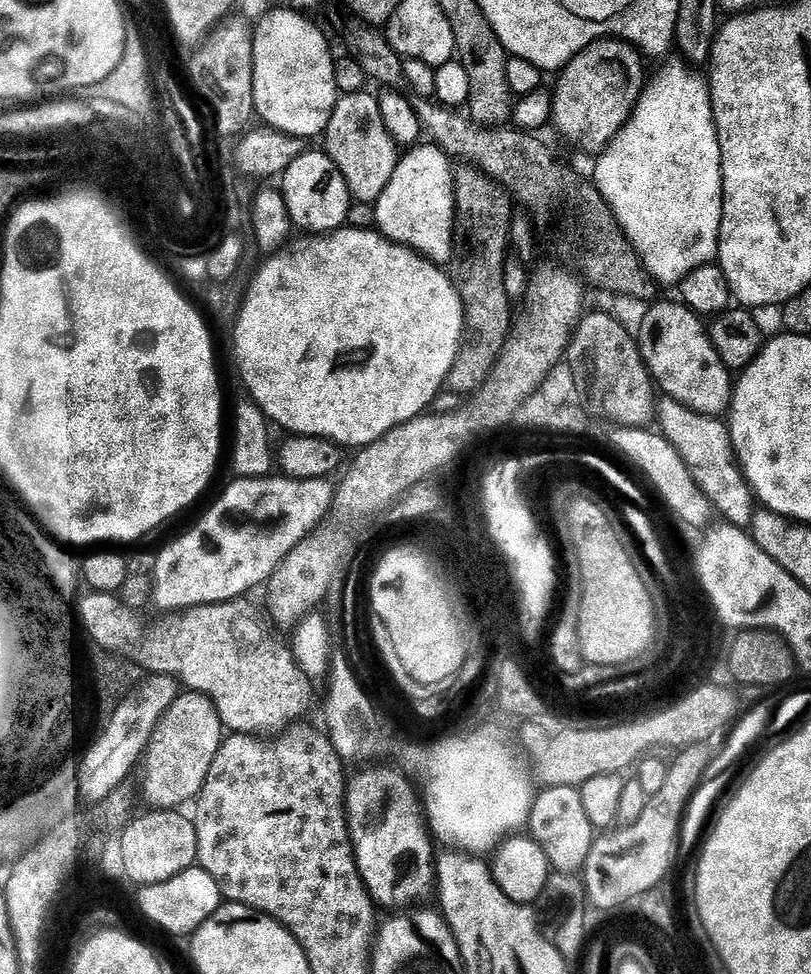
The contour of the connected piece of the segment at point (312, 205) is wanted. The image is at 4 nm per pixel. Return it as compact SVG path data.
M311 150L291 163L282 176L282 191L290 218L297 229L312 228L313 233L335 232L349 223L354 197L339 166L328 157L327 151Z

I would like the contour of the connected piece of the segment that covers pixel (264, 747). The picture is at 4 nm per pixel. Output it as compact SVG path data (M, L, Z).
M232 734L229 735L227 739L225 739L224 743L220 745L214 766L210 770L208 780L204 784L204 790L198 797L198 805L200 804L200 809L197 810L196 816L194 815L196 833L198 834L198 850L196 851L196 858L199 867L205 868L210 875L217 880L220 884L221 893L223 893L227 899L229 896L234 903L245 904L246 907L252 908L248 910L255 910L257 913L266 916L273 916L279 924L283 924L284 927L288 929L288 932L292 936L296 932L296 928L300 928L300 930L298 930L298 932L300 932L300 936L296 939L296 941L301 943L304 940L314 940L314 938L312 938L312 936L314 936L314 934L312 934L312 932L314 932L314 930L312 930L312 924L314 924L314 920L318 918L318 914L324 914L324 910L328 910L328 912L336 912L336 906L324 906L324 904L328 904L328 902L344 902L344 900L366 900L368 887L364 885L364 879L360 876L360 867L356 864L356 850L352 846L352 834L348 831L348 817L346 815L346 807L344 808L344 796L346 796L346 789L344 787L344 770L338 754L335 753L334 746L327 738L321 738L317 744L304 744L304 740L300 736L279 736L280 735L277 735L275 738L261 738L256 734Z

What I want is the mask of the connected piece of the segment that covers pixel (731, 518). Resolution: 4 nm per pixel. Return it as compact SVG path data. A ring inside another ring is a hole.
M667 398L658 404L659 424L659 431L681 452L715 511L720 511L729 525L747 529L758 511L758 500L738 459L738 449L732 444L729 425L723 419L691 412L686 405Z

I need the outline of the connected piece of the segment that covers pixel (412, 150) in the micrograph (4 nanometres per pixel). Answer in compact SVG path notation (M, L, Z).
M420 142L409 147L406 154L401 155L394 172L395 192L396 196L379 196L374 202L374 208L380 216L396 216L396 243L419 252L433 264L448 266L452 260L452 251L458 248L456 181L454 164L448 153L431 142Z

